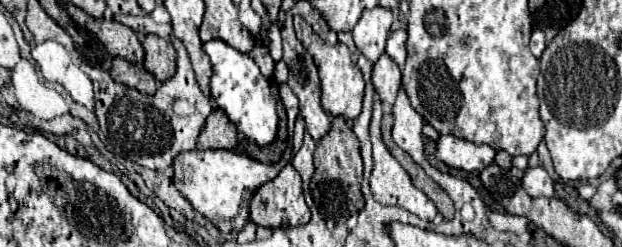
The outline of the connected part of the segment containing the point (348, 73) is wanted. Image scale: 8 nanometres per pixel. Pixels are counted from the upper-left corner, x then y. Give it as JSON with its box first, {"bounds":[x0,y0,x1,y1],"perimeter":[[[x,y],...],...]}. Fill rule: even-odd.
{"bounds":[294,16,364,120],"perimeter":[[[294,16],[294,28],[298,40],[304,44],[304,48],[312,54],[316,60],[318,72],[320,72],[320,82],[322,82],[322,108],[330,116],[342,116],[344,120],[354,120],[358,118],[362,110],[362,96],[364,96],[364,80],[360,68],[352,62],[348,48],[338,42],[334,46],[324,44],[324,40],[310,28],[310,24],[302,16]]]}

